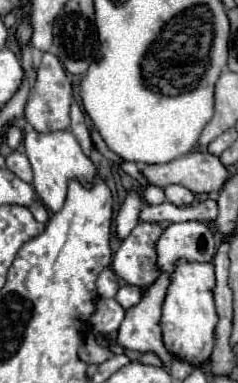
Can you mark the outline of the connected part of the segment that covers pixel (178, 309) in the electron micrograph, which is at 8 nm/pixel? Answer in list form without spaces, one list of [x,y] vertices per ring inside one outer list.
[[[179,259],[171,273],[171,283],[167,287],[167,295],[163,301],[163,317],[161,317],[161,333],[167,351],[191,365],[201,365],[211,357],[213,351],[213,329],[217,323],[217,311],[213,303],[213,287],[215,287],[215,271],[213,263],[191,263],[187,259]]]

